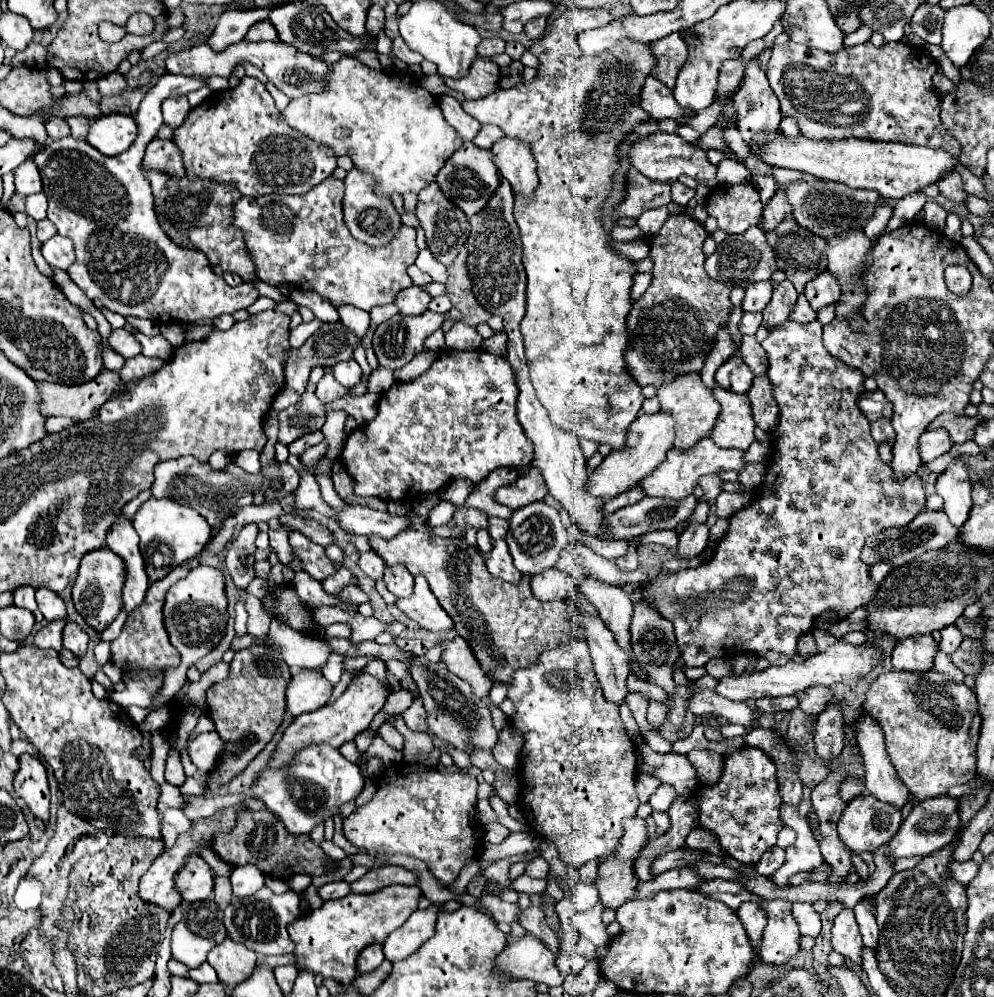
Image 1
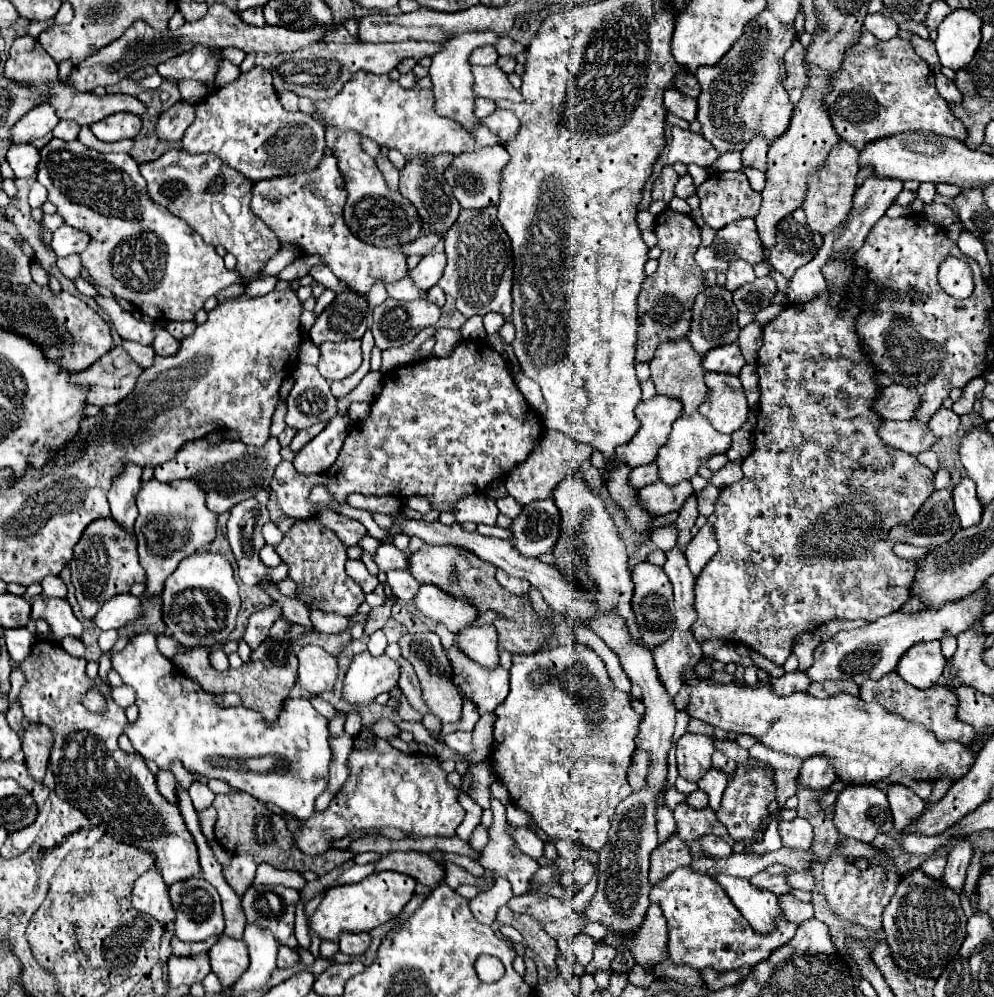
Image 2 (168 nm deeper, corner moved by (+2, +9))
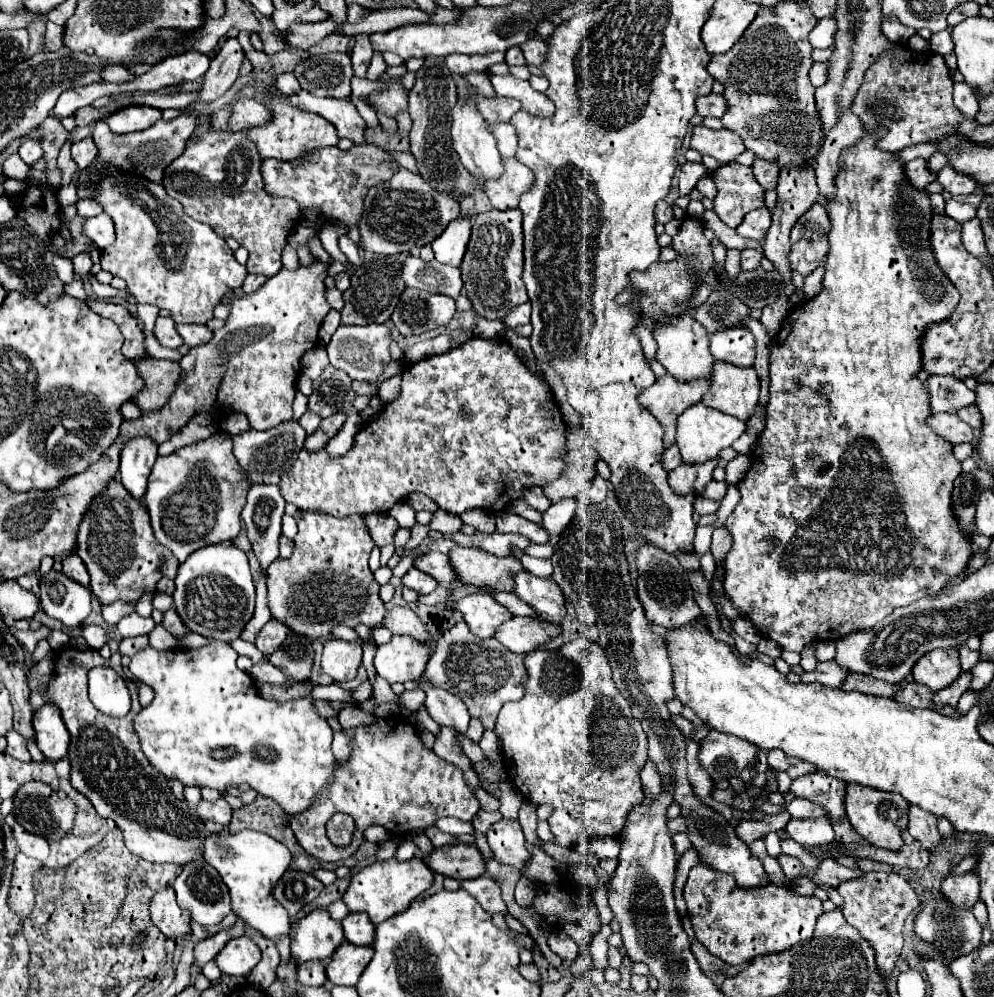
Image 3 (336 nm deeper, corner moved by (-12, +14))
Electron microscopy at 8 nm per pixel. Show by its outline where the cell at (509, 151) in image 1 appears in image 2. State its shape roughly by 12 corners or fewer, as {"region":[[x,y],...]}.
{"region":[[496,110],[482,122],[504,146],[520,130],[510,110]]}

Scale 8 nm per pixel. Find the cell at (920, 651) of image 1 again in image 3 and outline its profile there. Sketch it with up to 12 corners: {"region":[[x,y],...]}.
{"region":[[934,649],[912,675],[930,691],[960,677],[958,651]]}

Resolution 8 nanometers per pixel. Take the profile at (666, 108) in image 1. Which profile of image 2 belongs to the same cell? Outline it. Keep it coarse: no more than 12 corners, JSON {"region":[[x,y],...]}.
{"region":[[676,88],[664,90],[664,108],[688,122],[696,120],[696,100]]}

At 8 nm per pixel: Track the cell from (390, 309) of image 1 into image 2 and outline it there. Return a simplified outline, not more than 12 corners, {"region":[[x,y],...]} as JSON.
{"region":[[410,278],[386,286],[394,300],[424,298]]}

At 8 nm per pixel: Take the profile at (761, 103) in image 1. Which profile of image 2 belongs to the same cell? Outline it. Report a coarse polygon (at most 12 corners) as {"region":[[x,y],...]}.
{"region":[[754,134],[742,150],[742,164],[766,172],[768,140]]}

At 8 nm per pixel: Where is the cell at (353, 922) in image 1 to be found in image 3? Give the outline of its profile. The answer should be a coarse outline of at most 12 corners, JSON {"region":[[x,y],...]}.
{"region":[[424,859],[376,861],[342,899],[376,925],[432,883]]}

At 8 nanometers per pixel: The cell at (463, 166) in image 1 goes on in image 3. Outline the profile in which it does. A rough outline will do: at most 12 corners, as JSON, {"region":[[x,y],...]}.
{"region":[[504,159],[504,175],[486,181],[496,209],[516,209],[534,173],[518,159]]}

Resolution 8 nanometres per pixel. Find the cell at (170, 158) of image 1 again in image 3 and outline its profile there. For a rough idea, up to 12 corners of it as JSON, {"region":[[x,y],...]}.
{"region":[[226,39],[198,91],[198,105],[232,87],[244,61],[238,39]]}

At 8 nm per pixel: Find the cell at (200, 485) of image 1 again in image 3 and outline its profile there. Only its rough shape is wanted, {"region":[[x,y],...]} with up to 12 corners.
{"region":[[290,419],[234,439],[252,485],[278,483],[306,431]]}

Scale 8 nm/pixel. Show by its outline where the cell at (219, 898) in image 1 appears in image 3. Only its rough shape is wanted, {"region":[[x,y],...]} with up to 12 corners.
{"region":[[369,827],[365,840],[375,843],[386,841],[390,834],[383,827]]}

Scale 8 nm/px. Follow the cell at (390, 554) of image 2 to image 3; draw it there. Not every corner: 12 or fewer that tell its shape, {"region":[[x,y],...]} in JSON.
{"region":[[428,553],[414,565],[438,583],[458,583],[446,553]]}

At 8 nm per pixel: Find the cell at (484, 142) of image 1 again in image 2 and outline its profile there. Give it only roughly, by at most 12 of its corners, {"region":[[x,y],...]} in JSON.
{"region":[[476,98],[476,118],[484,120],[496,110],[486,98]]}

